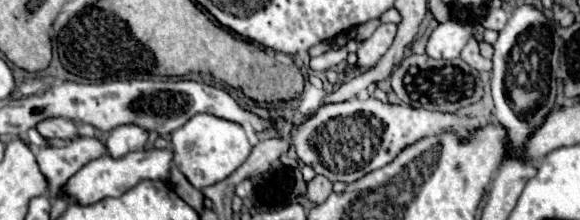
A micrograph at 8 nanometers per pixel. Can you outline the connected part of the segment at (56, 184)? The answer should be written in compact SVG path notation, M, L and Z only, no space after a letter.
M81 136L77 140L67 142L63 148L33 148L41 172L49 182L49 198L59 194L59 188L87 162L105 154L105 146L95 140Z

